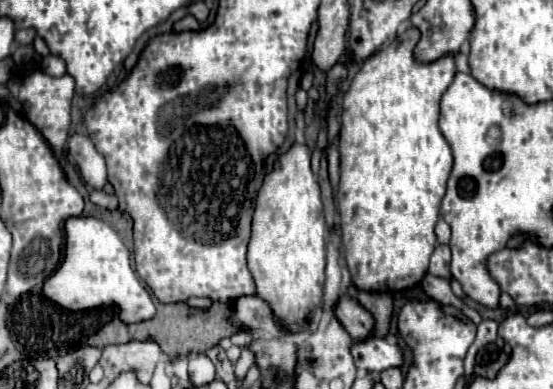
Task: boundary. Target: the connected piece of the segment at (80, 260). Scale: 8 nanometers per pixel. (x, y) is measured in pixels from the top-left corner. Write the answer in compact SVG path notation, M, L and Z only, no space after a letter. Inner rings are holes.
M71 217L65 221L65 259L43 283L43 293L53 303L71 311L117 305L123 323L141 323L155 315L155 303L131 267L131 255L117 231L95 217Z

